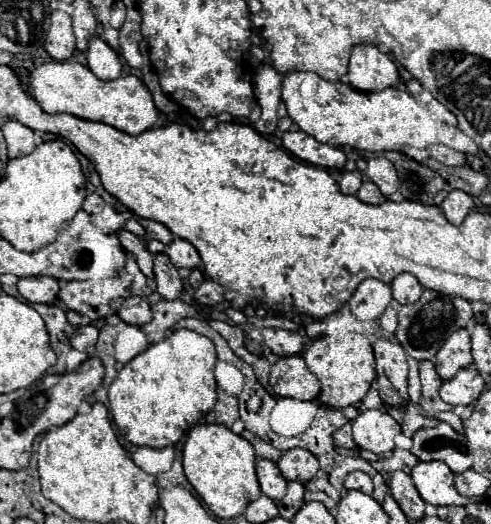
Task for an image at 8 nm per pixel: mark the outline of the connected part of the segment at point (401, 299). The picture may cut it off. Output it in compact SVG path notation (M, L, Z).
M398 274L392 284L392 296L394 300L400 304L400 306L406 306L406 304L412 304L420 298L420 294L424 292L424 288L418 284L418 280L412 276L412 274Z

